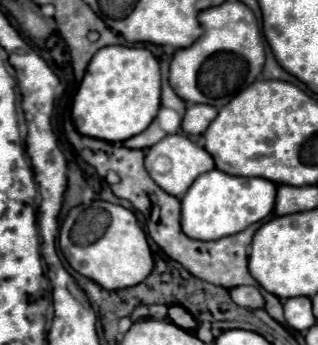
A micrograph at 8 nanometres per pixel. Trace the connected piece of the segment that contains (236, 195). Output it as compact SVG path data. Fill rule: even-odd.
M212 169L192 183L192 187L182 197L182 213L180 223L182 231L190 239L214 241L228 235L236 235L250 227L256 221L262 221L272 209L276 199L276 185L268 179L260 177L234 177Z

